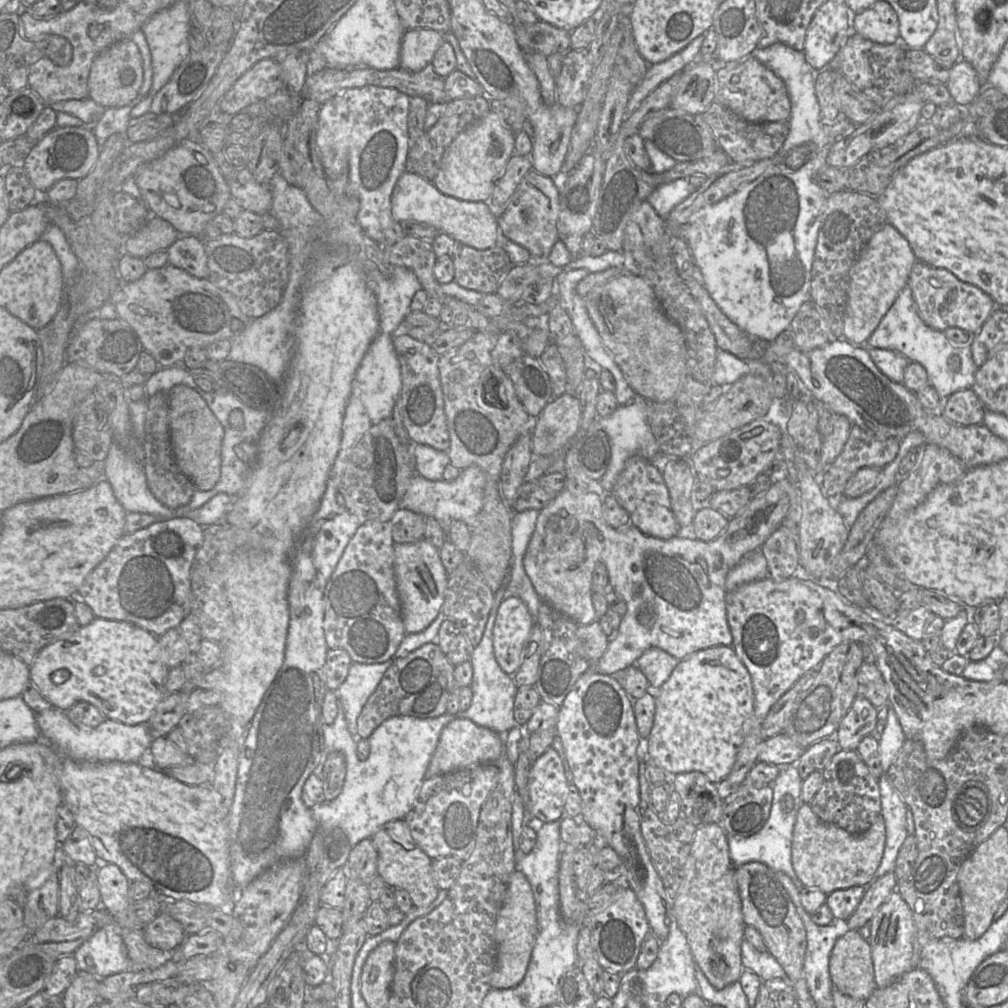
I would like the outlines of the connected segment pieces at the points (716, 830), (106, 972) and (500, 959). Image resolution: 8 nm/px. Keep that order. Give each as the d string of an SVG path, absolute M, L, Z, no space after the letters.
M720 824L696 826L672 915L687 938L695 963L717 990L739 981L744 970L741 943L746 924L735 869L730 858L728 836Z
M113 924L96 930L73 954L78 971L94 974L99 978L125 972L132 969L119 929Z
M517 868L510 877L504 903L496 920L498 955L490 979L492 989L509 989L520 984L530 963L537 932L537 910L532 887L524 873Z

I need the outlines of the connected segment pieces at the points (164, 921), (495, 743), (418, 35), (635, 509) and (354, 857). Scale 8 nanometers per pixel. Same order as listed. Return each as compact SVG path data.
M160 913L143 929L145 941L154 948L173 951L187 937L181 924L167 914Z
M457 718L442 730L436 749L425 773L425 779L470 768L485 763L496 763L504 755L504 735L479 726L469 719Z
M407 30L401 41L399 68L410 72L423 70L432 64L436 51L444 41L444 34L435 30Z
M639 455L631 456L627 459L612 491L608 494L615 496L618 503L628 512L630 524L642 532L664 540L671 539L680 533L680 527L672 511L669 491L663 478L661 463L649 461Z
M371 838L357 843L351 850L345 869L349 877L356 877L367 884L377 875L378 852Z

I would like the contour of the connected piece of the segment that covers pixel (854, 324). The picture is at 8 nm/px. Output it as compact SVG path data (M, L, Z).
M889 222L870 238L849 272L843 339L852 345L866 345L899 292L908 285L916 261L907 239Z

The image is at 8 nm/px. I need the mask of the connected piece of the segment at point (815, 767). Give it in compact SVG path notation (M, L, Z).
M834 736L816 741L801 755L795 763L799 776L805 780L814 771L823 771L832 757L841 749Z

